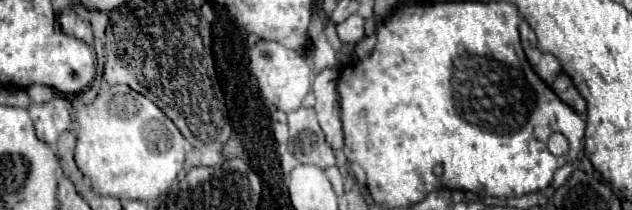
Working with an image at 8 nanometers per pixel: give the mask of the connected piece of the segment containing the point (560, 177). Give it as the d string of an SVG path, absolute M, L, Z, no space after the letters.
M564 164L564 166L560 166L558 170L556 170L556 174L554 174L554 180L552 180L552 186L554 188L560 188L568 178L570 178L570 174L572 174L572 166L570 164Z

